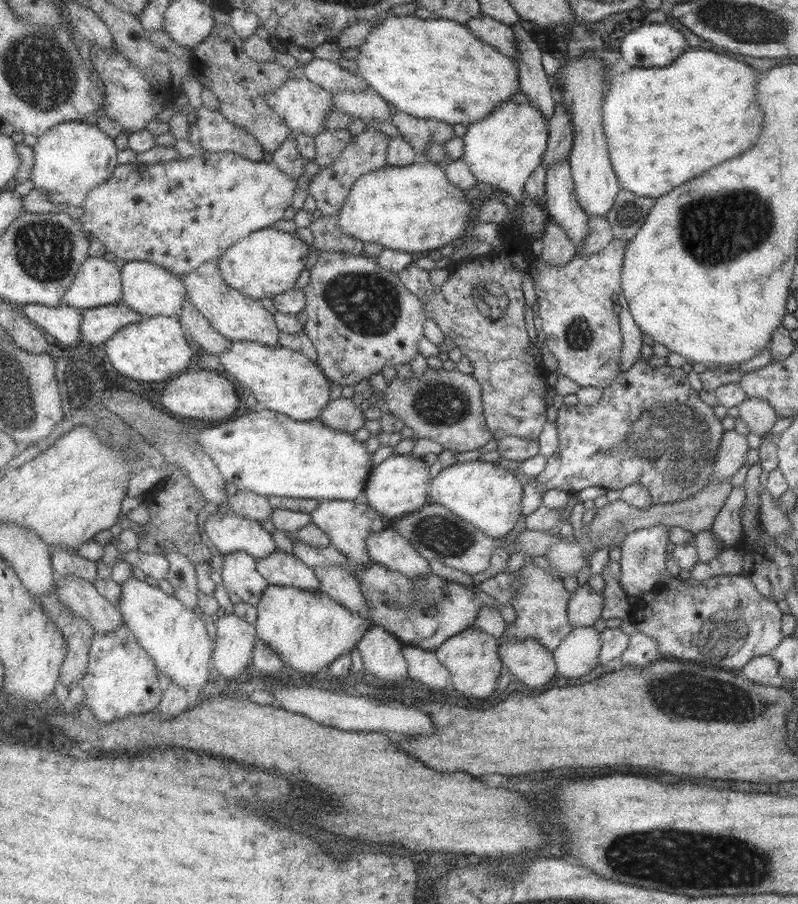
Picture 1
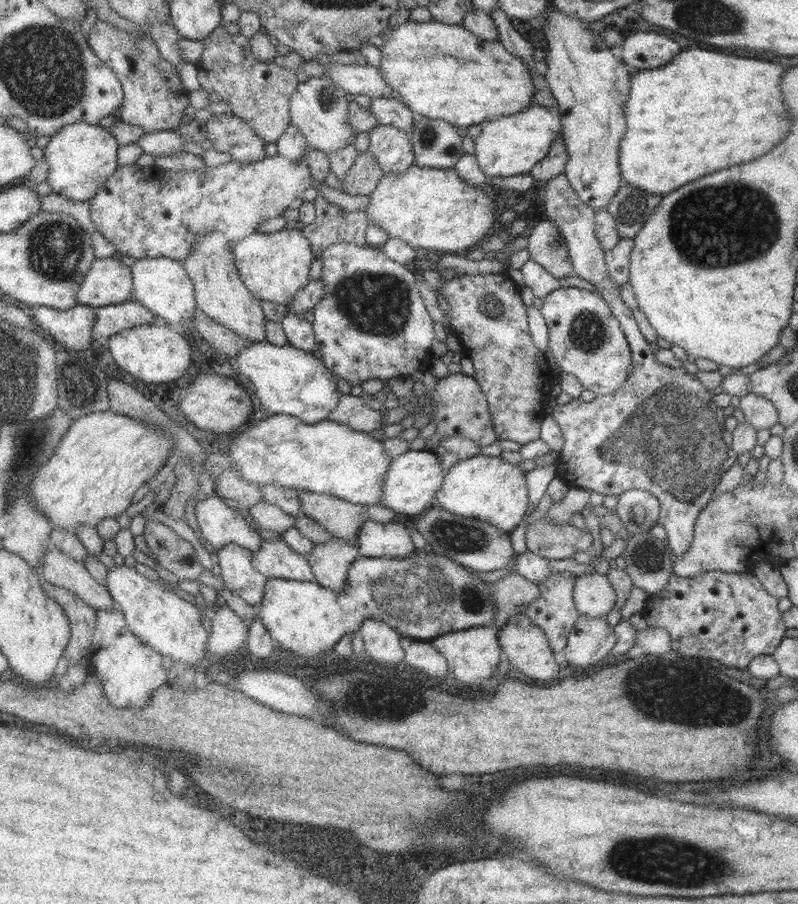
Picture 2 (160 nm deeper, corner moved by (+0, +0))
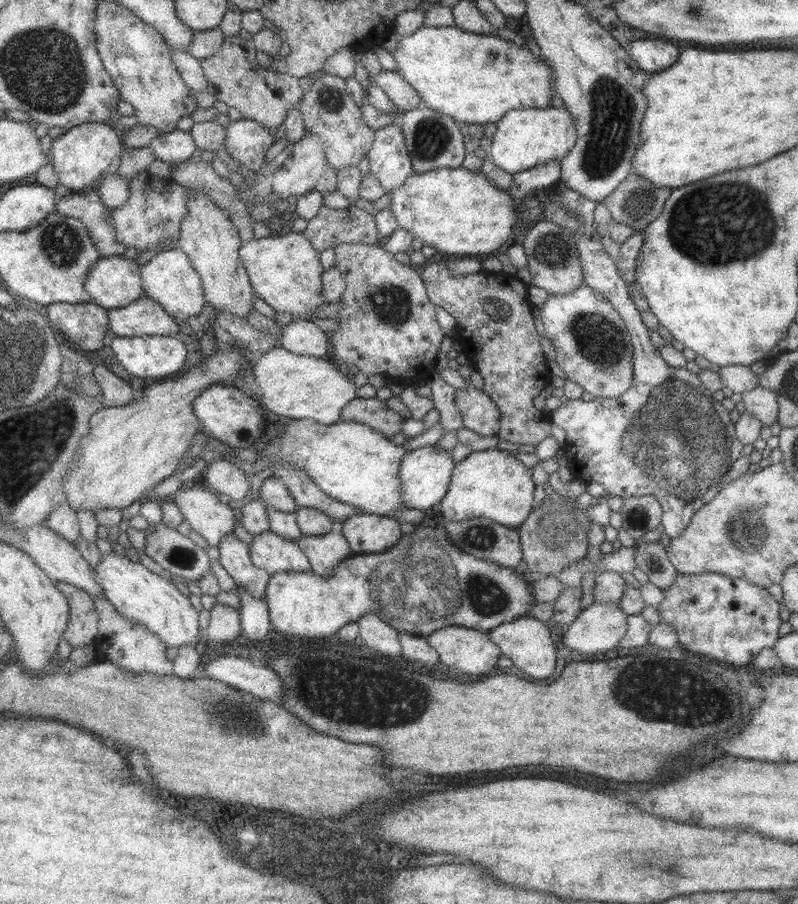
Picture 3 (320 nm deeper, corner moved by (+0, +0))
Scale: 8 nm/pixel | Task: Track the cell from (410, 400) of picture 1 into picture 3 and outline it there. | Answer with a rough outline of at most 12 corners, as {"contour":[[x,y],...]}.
{"contour":[[468,381],[455,390],[465,428],[495,436],[500,412],[491,398]]}

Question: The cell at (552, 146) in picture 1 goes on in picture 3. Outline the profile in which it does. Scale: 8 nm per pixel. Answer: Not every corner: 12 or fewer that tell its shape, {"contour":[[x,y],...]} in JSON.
{"contour":[[560,162],[515,172],[513,200],[559,182]]}

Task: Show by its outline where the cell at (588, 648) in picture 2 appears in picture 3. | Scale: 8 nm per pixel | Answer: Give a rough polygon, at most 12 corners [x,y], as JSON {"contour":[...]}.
{"contour":[[591,604],[567,626],[564,646],[595,655],[627,630],[618,604]]}

